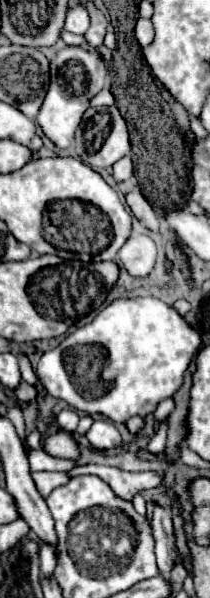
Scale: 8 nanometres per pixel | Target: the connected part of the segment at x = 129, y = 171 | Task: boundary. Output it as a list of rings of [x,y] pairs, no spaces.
[[[129,155],[123,157],[123,159],[119,159],[113,165],[113,177],[115,177],[115,181],[125,181],[125,179],[133,177],[133,161],[131,161]]]

